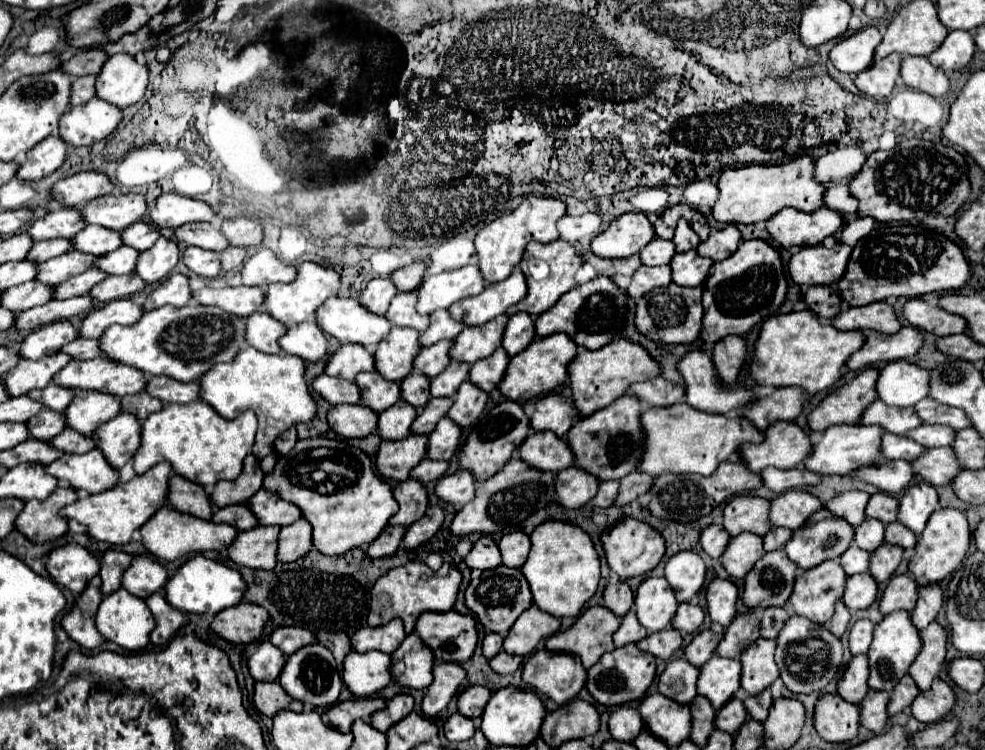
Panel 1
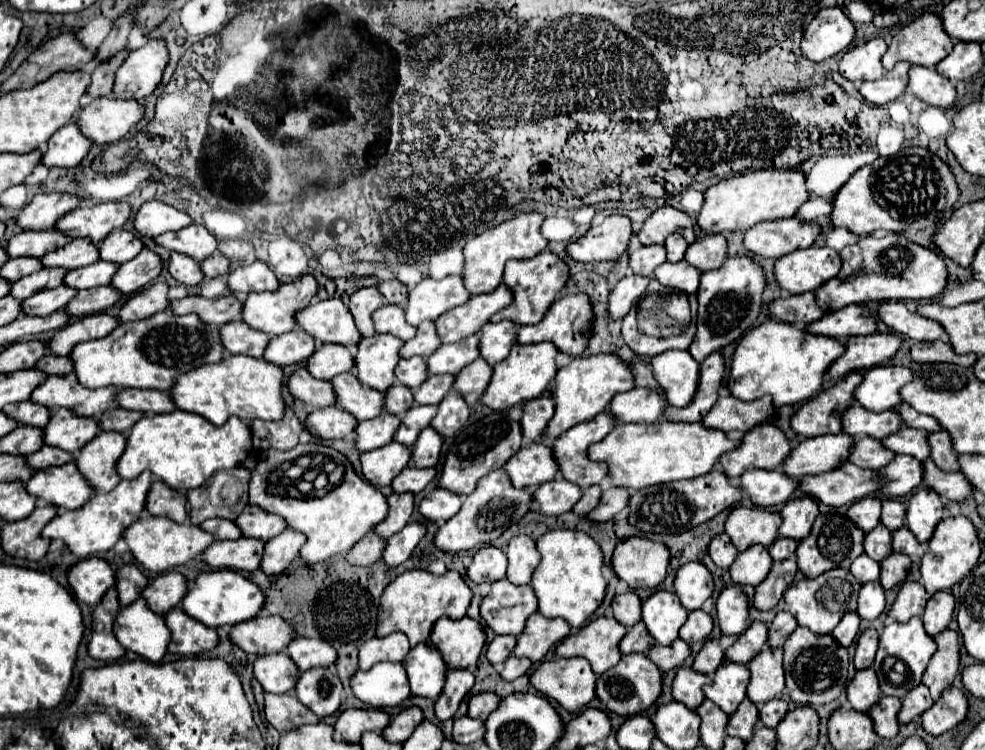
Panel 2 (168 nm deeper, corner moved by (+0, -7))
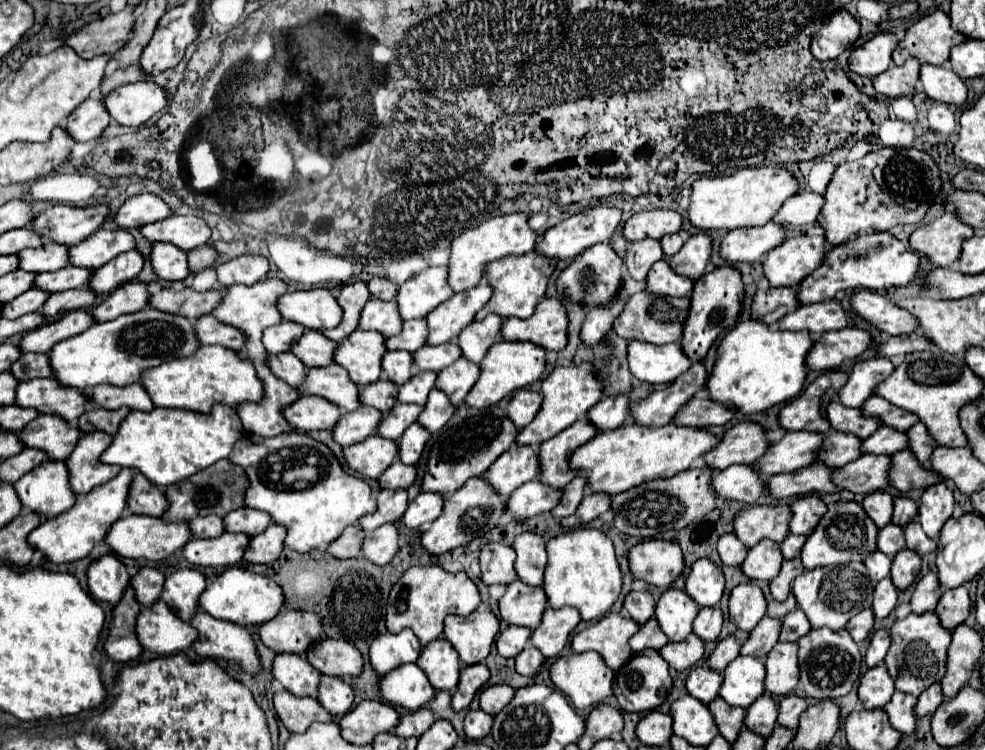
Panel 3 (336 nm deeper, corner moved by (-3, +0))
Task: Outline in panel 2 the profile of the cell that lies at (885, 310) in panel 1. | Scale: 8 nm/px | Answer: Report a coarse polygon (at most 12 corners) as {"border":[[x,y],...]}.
{"border":[[864,305],[824,313],[808,323],[812,335],[844,341],[876,333],[876,321]]}

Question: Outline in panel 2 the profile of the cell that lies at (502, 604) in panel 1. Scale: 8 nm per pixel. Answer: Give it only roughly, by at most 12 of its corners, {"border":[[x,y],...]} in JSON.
{"border":[[494,581],[482,619],[498,635],[520,635],[538,609],[530,585]]}

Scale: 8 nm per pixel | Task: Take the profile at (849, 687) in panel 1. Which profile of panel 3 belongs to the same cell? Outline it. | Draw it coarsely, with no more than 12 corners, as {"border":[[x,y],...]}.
{"border":[[885,666],[869,668],[859,682],[863,708],[883,708],[893,694]]}

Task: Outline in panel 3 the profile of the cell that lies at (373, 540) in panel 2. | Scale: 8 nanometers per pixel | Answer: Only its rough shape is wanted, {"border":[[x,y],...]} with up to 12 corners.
{"border":[[359,524],[345,532],[329,546],[335,558],[361,556],[365,532]]}

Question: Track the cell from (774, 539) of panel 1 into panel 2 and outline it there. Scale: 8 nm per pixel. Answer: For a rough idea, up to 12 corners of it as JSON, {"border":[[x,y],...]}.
{"border":[[778,537],[768,551],[784,561],[796,551],[796,539]]}

